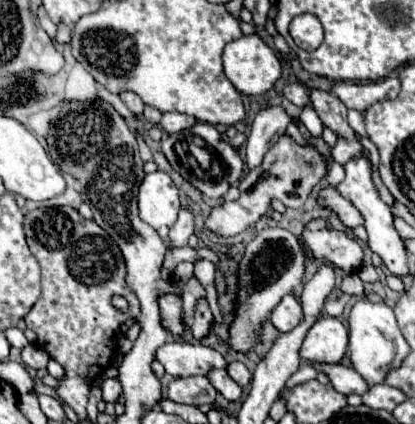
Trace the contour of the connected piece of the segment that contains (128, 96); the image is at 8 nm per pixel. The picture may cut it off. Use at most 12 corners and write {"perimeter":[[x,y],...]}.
{"perimeter":[[131,91],[119,97],[135,115],[143,113],[145,103]]}

